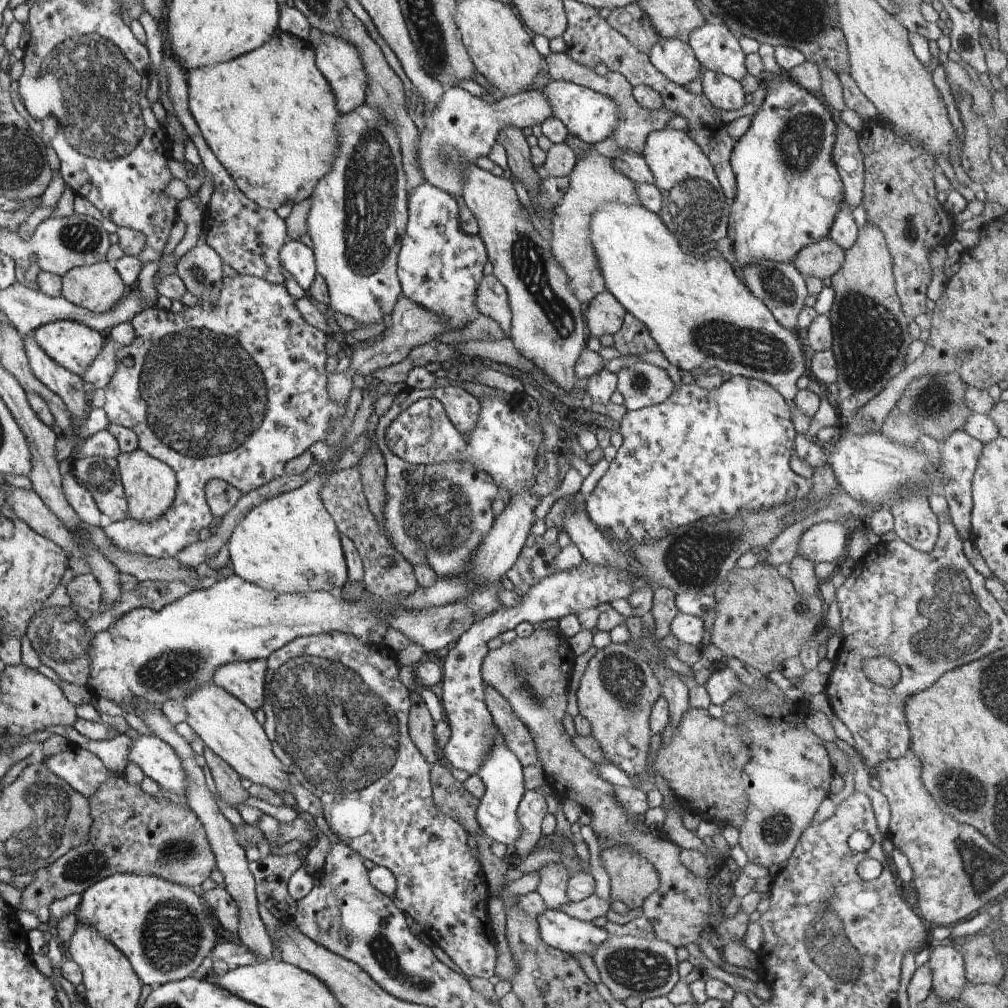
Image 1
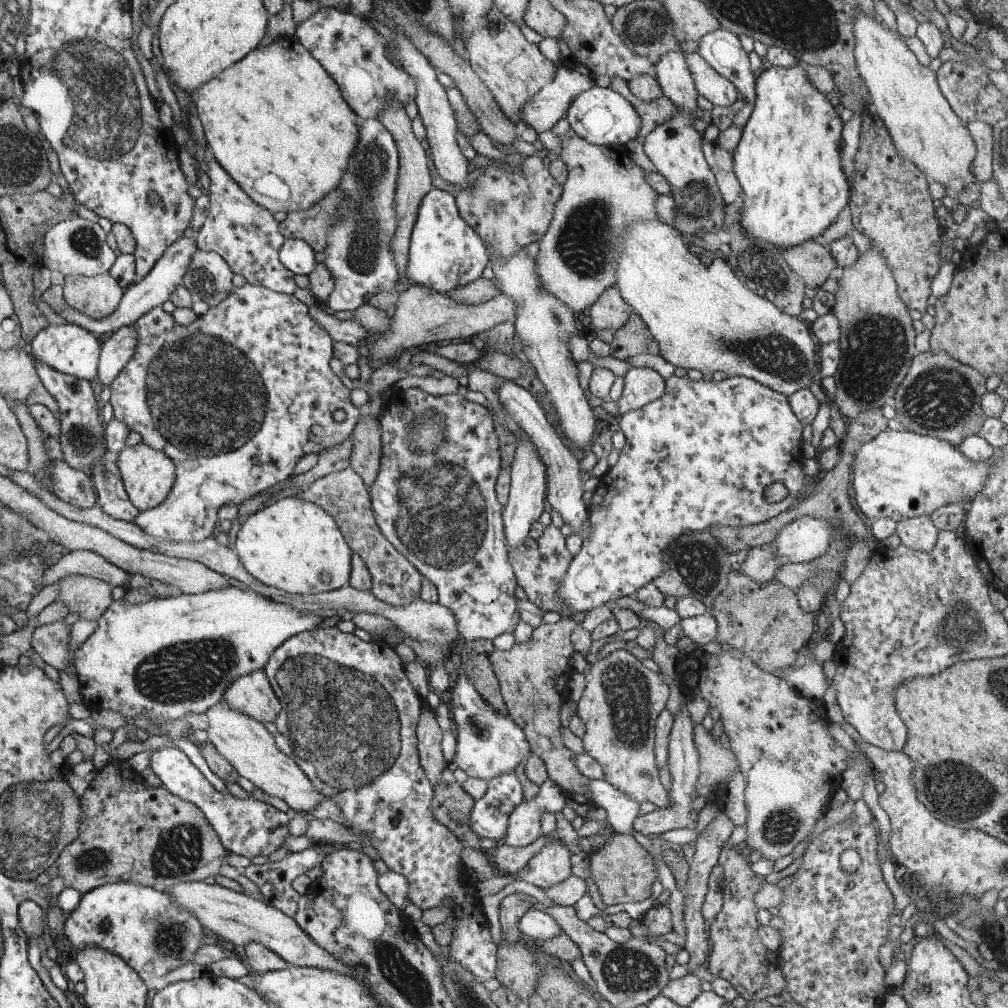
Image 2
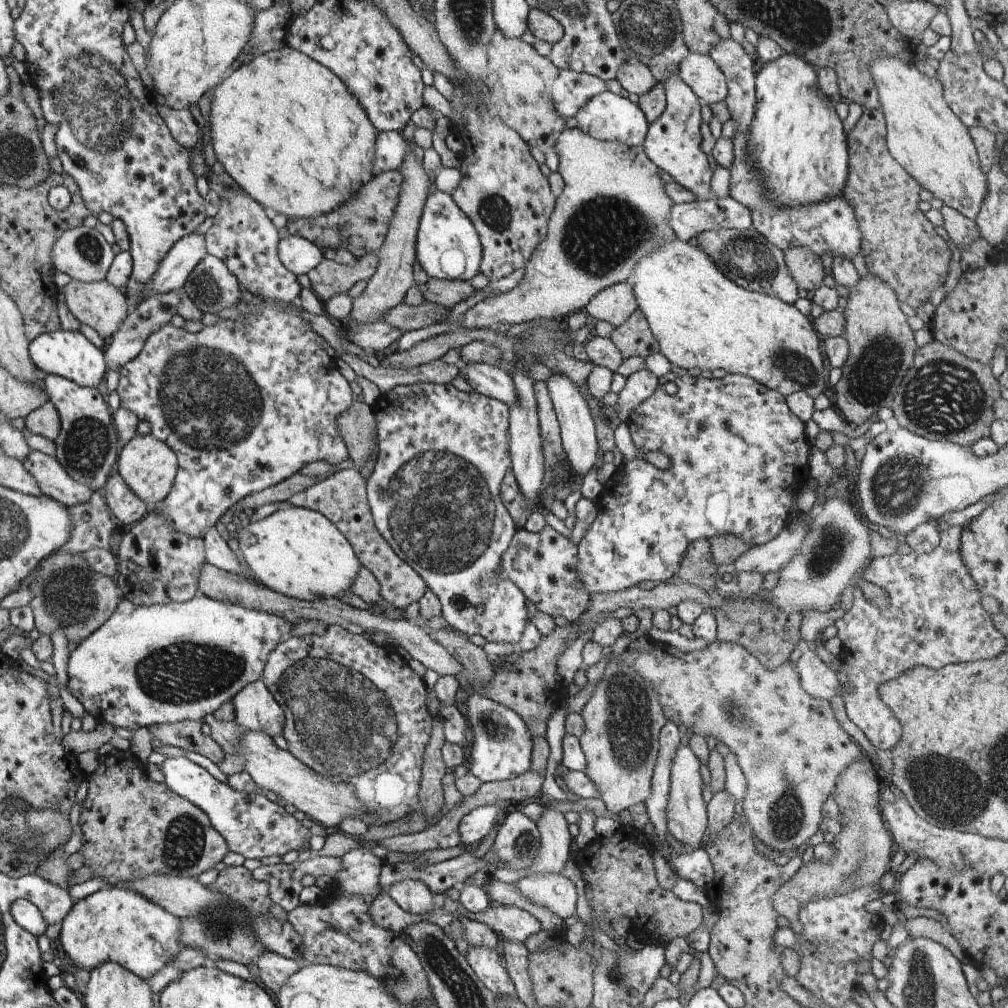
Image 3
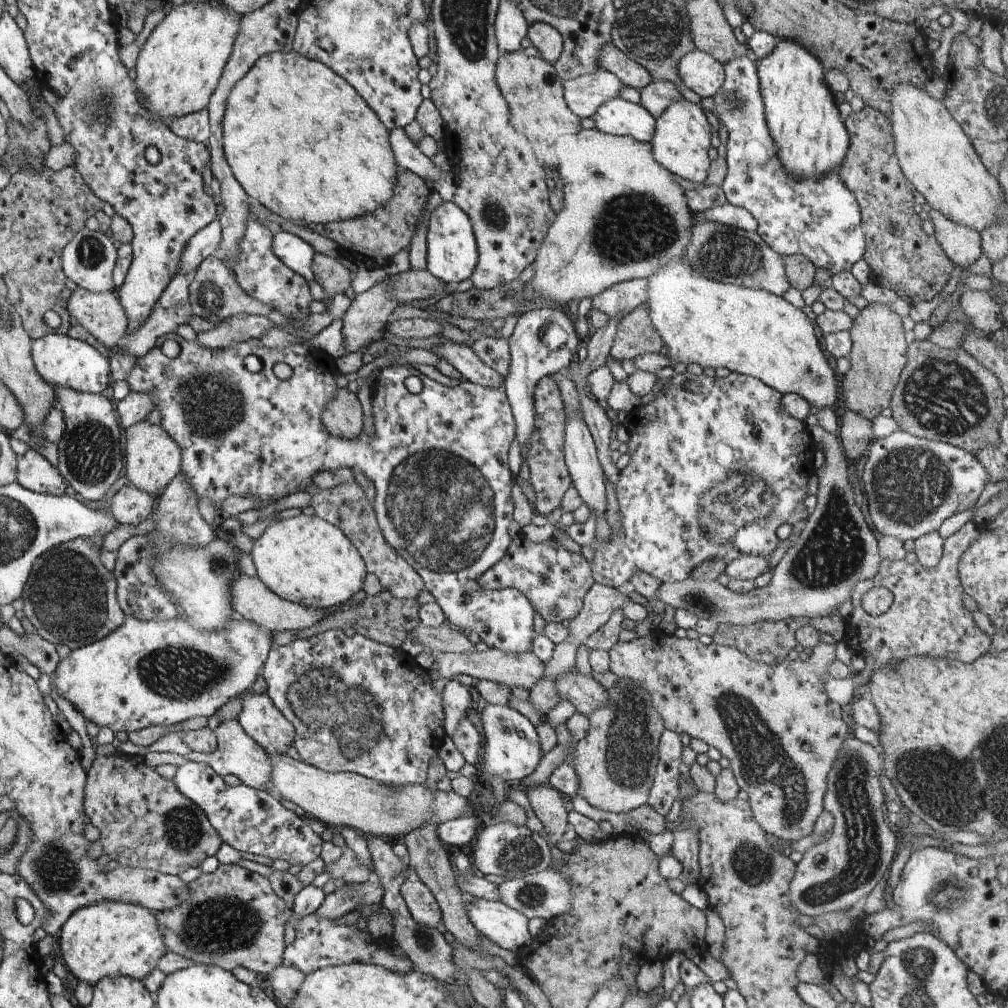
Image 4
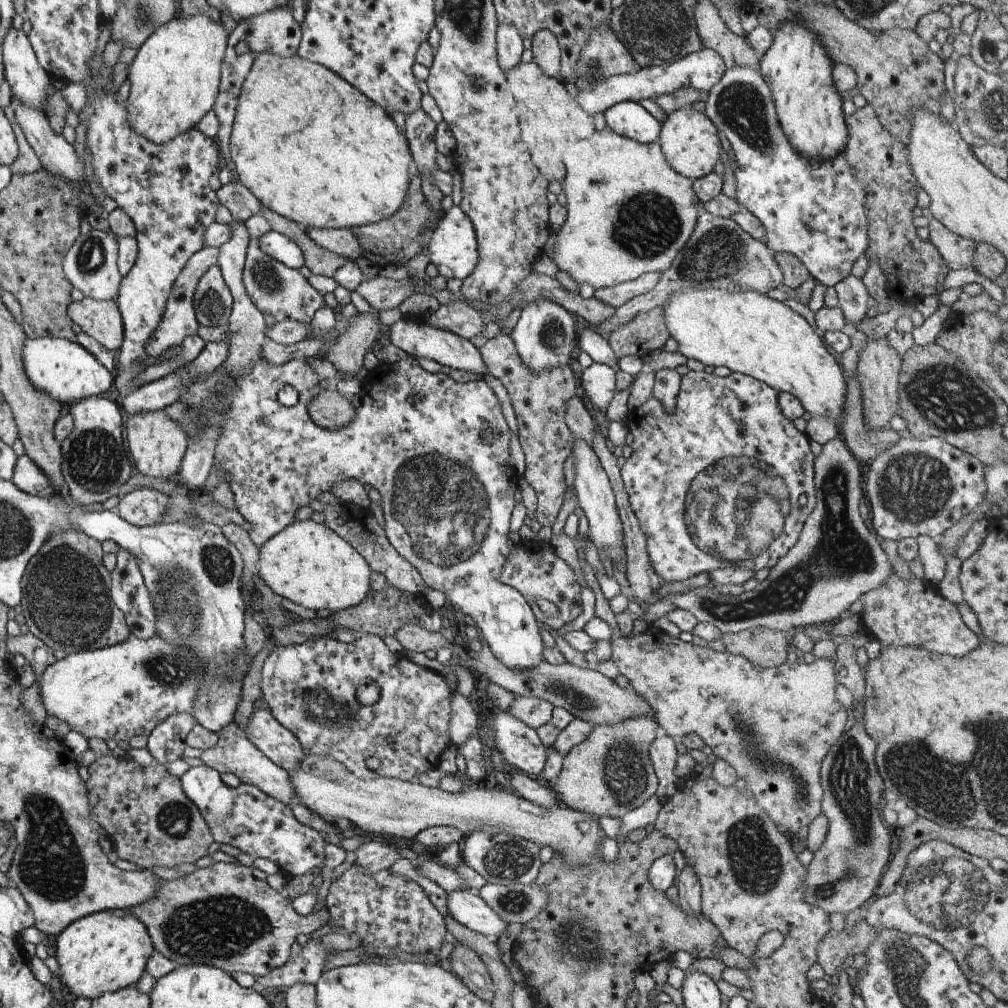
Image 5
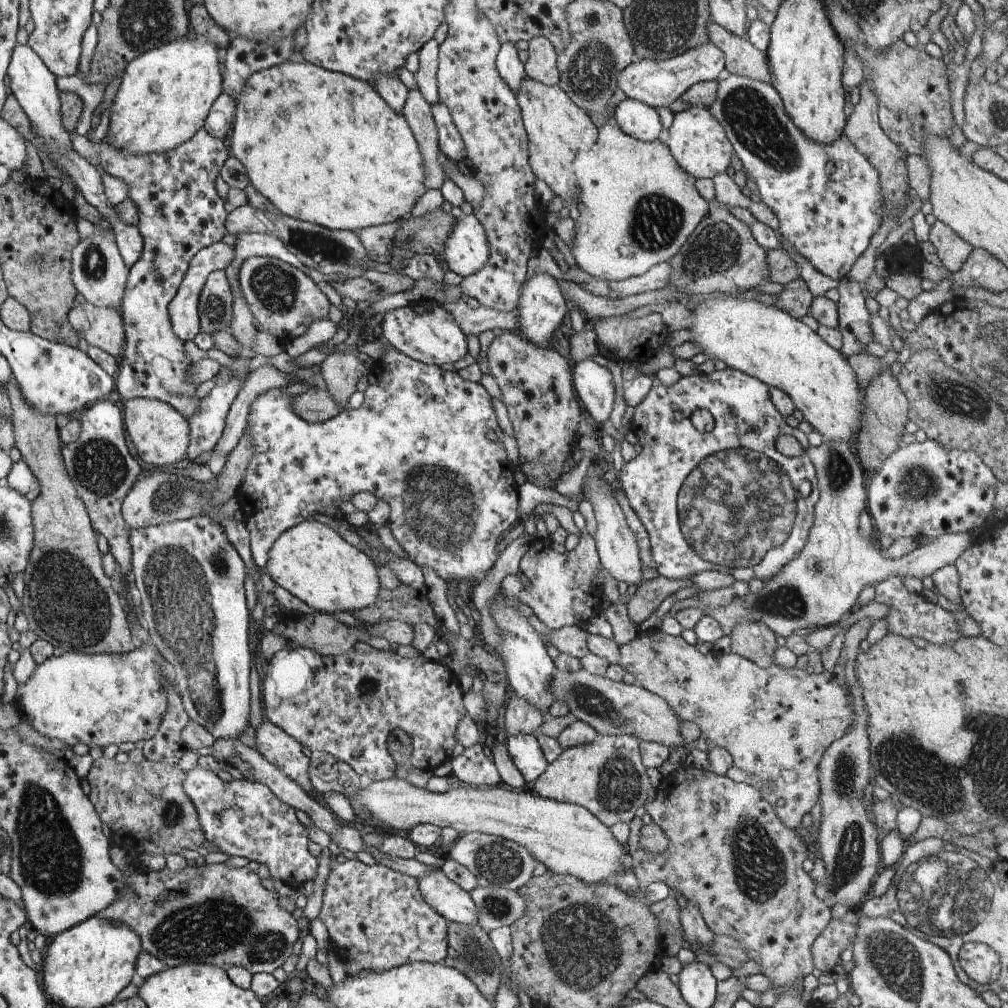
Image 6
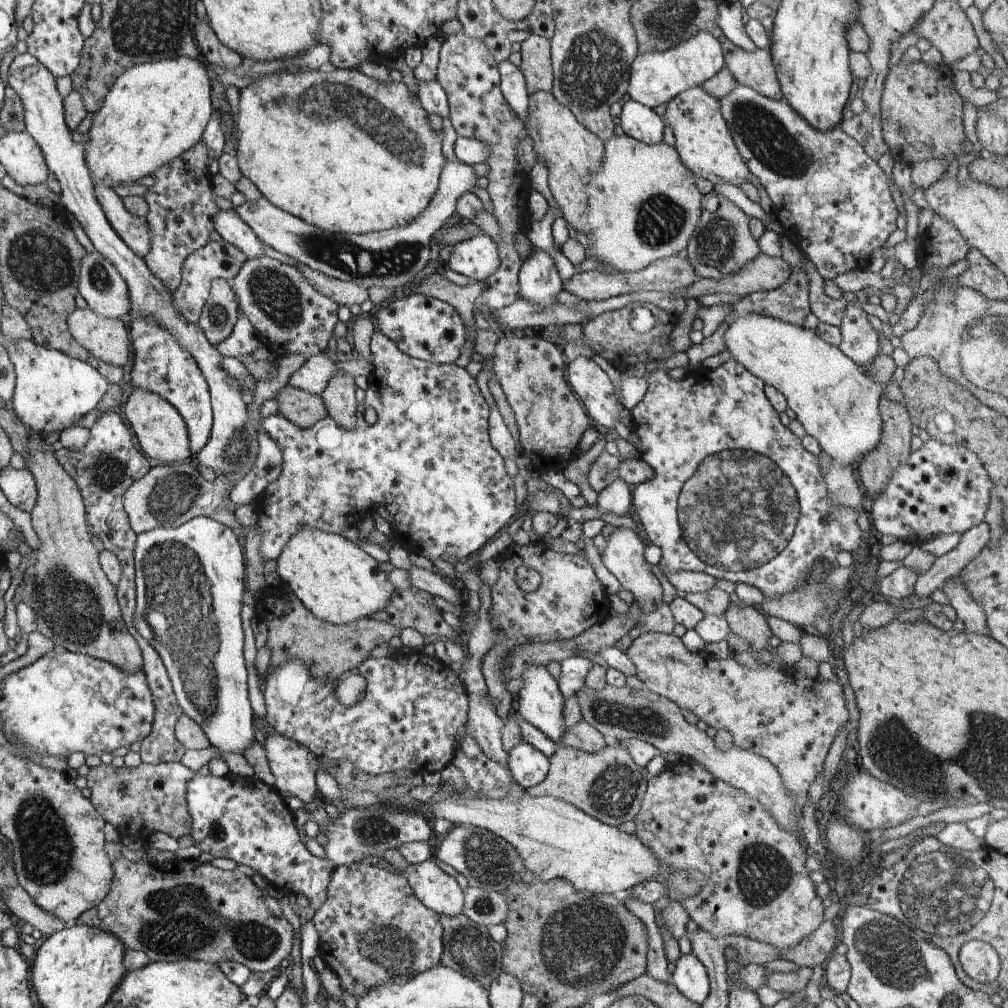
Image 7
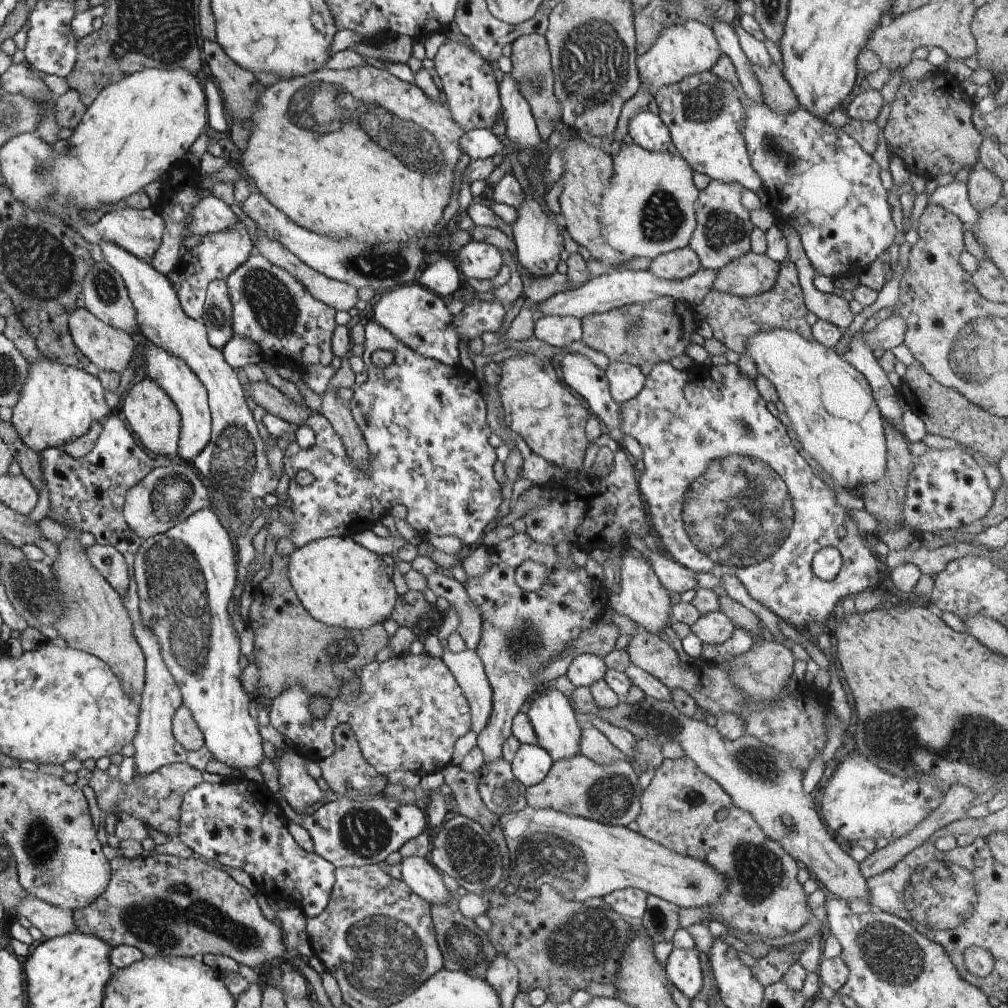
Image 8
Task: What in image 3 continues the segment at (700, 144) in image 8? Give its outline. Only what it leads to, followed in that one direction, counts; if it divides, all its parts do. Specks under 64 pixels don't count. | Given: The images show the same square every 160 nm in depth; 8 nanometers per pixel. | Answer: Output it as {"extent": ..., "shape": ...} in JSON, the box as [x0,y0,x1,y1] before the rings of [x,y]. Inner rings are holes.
{"extent":[642,73,713,201],"shape":[[[678,73],[671,74],[662,82],[665,86],[666,110],[649,126],[642,144],[643,149],[646,156],[659,166],[661,171],[665,170],[679,185],[694,193],[696,201],[705,201],[712,197],[713,171],[708,163],[708,155],[700,147],[702,144],[700,126],[703,122],[700,115],[700,99]]]}

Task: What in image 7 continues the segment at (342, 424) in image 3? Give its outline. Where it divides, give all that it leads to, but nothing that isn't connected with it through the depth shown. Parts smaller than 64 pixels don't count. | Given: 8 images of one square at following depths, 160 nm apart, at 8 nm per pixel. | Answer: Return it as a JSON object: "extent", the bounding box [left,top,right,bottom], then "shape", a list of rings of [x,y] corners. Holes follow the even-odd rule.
{"extent":[275,384,328,429],"shape":[[[290,384],[282,387],[275,396],[278,414],[286,417],[297,427],[308,429],[328,416],[321,395],[315,395]]]}

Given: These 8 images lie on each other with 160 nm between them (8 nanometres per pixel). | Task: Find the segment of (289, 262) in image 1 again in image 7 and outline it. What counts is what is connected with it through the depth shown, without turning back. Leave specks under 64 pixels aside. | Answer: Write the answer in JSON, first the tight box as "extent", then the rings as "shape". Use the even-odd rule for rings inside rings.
{"extent":[216,209,264,359],"shape":[[[220,209],[216,218],[216,230],[221,238],[230,244],[237,246],[242,252],[247,254],[248,259],[253,259],[264,254],[262,244],[264,244],[257,234],[239,217],[233,209]],[[239,314],[236,328],[225,341],[216,346],[216,349],[223,357],[241,359],[255,354],[255,350],[260,346],[261,340],[251,322],[243,314]]]}

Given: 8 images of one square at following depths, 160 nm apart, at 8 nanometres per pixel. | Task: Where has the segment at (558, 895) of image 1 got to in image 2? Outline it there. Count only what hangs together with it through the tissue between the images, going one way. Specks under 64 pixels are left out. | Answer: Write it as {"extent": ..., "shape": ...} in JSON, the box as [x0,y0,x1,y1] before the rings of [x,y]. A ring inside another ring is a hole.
{"extent":[516,834,571,888],"shape":[[[554,834],[553,841],[546,843],[522,870],[516,873],[518,880],[530,882],[538,888],[546,888],[566,880],[571,871],[571,850]]]}

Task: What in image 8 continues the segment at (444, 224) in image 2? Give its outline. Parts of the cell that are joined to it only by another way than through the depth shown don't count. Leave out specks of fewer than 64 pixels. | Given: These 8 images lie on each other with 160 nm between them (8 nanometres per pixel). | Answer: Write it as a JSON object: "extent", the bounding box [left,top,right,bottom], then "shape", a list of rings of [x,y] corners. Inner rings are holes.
{"extent":[458,240,502,280],"shape":[[[471,240],[458,251],[458,266],[472,280],[492,279],[502,265],[501,252],[487,242]]]}

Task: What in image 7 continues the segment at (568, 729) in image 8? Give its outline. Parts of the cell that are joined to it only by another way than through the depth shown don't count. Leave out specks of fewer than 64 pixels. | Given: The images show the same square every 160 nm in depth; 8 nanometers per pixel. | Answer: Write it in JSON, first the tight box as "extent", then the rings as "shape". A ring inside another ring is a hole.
{"extent":[518,666,568,747],"shape":[[[532,666],[522,674],[521,678],[524,679],[524,686],[518,692],[520,693],[520,696],[518,696],[520,702],[518,704],[518,715],[539,728],[553,743],[560,747],[560,742],[566,730],[568,730],[568,726],[563,717],[565,698],[558,683],[543,666]]]}

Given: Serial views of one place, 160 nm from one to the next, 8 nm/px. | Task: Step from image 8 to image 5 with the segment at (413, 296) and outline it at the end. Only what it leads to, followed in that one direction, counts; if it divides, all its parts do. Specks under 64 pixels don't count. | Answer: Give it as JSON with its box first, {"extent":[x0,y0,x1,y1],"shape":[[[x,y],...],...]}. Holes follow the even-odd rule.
{"extent":[390,316,487,376],"shape":[[[402,316],[390,327],[390,342],[402,348],[410,357],[429,358],[434,362],[439,362],[442,366],[446,364],[452,369],[469,370],[480,376],[484,376],[487,371],[480,351],[476,349],[471,340],[449,330],[432,326],[425,321],[410,320],[407,316]]]}

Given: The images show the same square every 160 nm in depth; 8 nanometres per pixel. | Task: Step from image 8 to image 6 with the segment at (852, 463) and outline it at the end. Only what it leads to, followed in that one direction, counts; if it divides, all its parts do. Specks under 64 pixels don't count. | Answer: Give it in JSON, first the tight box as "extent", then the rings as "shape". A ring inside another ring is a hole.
{"extent":[690,296,867,445],"shape":[[[737,296],[706,299],[693,310],[693,316],[694,326],[690,328],[693,338],[690,341],[699,346],[700,352],[704,352],[714,360],[723,360],[728,367],[759,378],[768,386],[786,392],[795,408],[802,412],[804,420],[822,436],[823,441],[844,441],[854,445],[862,430],[862,418],[867,408],[865,389],[859,385],[853,368],[841,351],[832,348],[812,328],[776,305],[765,306],[752,298],[744,299]]]}

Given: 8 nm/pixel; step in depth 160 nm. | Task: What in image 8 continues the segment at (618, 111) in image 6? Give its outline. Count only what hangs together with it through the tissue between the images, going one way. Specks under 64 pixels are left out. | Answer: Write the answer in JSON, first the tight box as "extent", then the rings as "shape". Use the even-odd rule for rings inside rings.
{"extent":[625,111,671,153],"shape":[[[649,111],[635,113],[625,127],[634,143],[653,153],[668,151],[671,136],[659,115]]]}

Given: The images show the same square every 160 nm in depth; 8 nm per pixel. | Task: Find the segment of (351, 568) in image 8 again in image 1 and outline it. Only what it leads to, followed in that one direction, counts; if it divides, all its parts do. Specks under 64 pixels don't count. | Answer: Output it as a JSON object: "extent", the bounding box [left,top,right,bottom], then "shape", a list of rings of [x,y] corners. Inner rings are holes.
{"extent":[228,475,349,594],"shape":[[[316,475],[300,488],[264,501],[241,520],[228,540],[233,574],[280,594],[308,594],[343,588],[349,580],[348,563],[345,561],[344,544],[340,544],[340,532],[337,524],[334,524],[335,519],[321,499],[325,482],[325,477]]]}

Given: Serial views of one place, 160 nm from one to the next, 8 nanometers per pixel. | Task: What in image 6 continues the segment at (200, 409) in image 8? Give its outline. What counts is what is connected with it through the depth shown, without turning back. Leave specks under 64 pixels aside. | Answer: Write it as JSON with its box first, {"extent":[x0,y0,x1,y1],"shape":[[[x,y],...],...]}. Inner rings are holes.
{"extent":[97,129,230,418],"shape":[[[200,129],[189,141],[183,142],[180,146],[163,153],[150,153],[147,155],[130,155],[122,154],[122,151],[118,151],[116,147],[113,147],[107,142],[107,138],[104,138],[100,144],[97,145],[98,153],[100,154],[100,164],[103,166],[103,172],[106,172],[112,176],[122,178],[130,186],[129,196],[136,204],[139,210],[139,223],[137,224],[144,238],[144,255],[136,262],[136,264],[129,267],[129,280],[128,289],[125,290],[125,296],[122,299],[120,308],[122,309],[122,318],[125,318],[126,329],[126,348],[123,350],[123,354],[119,361],[121,364],[120,370],[116,374],[118,392],[122,395],[125,401],[135,398],[147,398],[158,399],[164,402],[170,402],[176,410],[182,410],[182,414],[186,414],[186,418],[193,417],[201,409],[201,400],[196,398],[196,388],[199,384],[192,378],[191,370],[193,364],[186,353],[184,352],[184,341],[177,337],[176,331],[173,329],[172,319],[169,315],[169,305],[172,304],[173,298],[176,296],[178,289],[180,289],[181,282],[185,278],[185,274],[189,270],[190,262],[193,257],[197,256],[197,253],[207,246],[213,245],[215,242],[221,241],[222,238],[226,238],[226,222],[230,218],[230,202],[226,202],[217,191],[217,178],[220,174],[220,168],[224,164],[224,160],[228,158],[228,152],[226,152],[226,146],[222,144],[223,140],[216,140],[214,136],[210,136],[206,130]]]}

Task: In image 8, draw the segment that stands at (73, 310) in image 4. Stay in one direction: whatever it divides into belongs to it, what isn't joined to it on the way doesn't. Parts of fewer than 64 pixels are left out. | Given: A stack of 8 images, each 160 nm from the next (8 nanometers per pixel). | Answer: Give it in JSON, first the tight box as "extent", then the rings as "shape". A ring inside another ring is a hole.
{"extent":[70,309,134,373],"shape":[[[78,309],[73,312],[70,317],[70,330],[73,341],[82,354],[89,358],[89,362],[96,364],[100,371],[122,373],[124,368],[128,368],[132,356],[134,356],[134,340],[132,336],[128,336],[128,332],[102,322],[97,315],[92,314],[88,309]]]}

